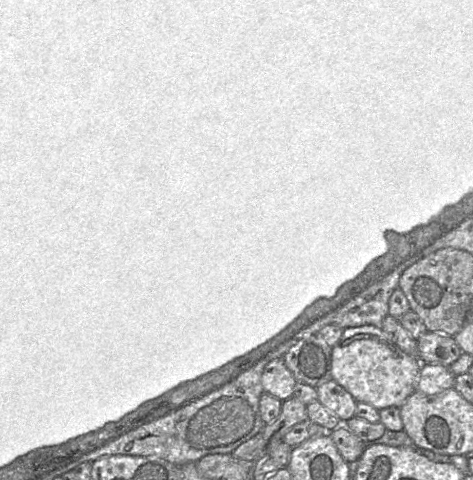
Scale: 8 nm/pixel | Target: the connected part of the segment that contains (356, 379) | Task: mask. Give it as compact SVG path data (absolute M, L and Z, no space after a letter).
M373 325L344 329L339 342L331 348L332 380L350 393L356 402L368 404L378 411L388 407L402 406L416 390L421 365L418 358L412 358L404 353L382 329Z

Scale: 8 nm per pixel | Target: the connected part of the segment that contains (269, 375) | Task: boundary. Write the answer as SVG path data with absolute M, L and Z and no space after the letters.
M281 358L273 359L265 366L261 382L264 393L281 401L293 397L296 381Z

